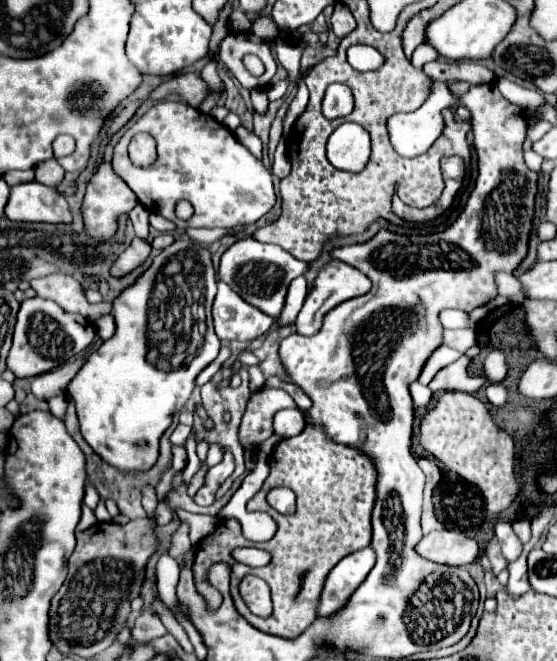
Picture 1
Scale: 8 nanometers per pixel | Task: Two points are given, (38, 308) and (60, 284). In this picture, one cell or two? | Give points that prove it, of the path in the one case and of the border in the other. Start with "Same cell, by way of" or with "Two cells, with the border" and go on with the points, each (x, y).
Two cells, with the border (37, 296), (55, 301), (66, 311), (81, 315), (95, 324)

